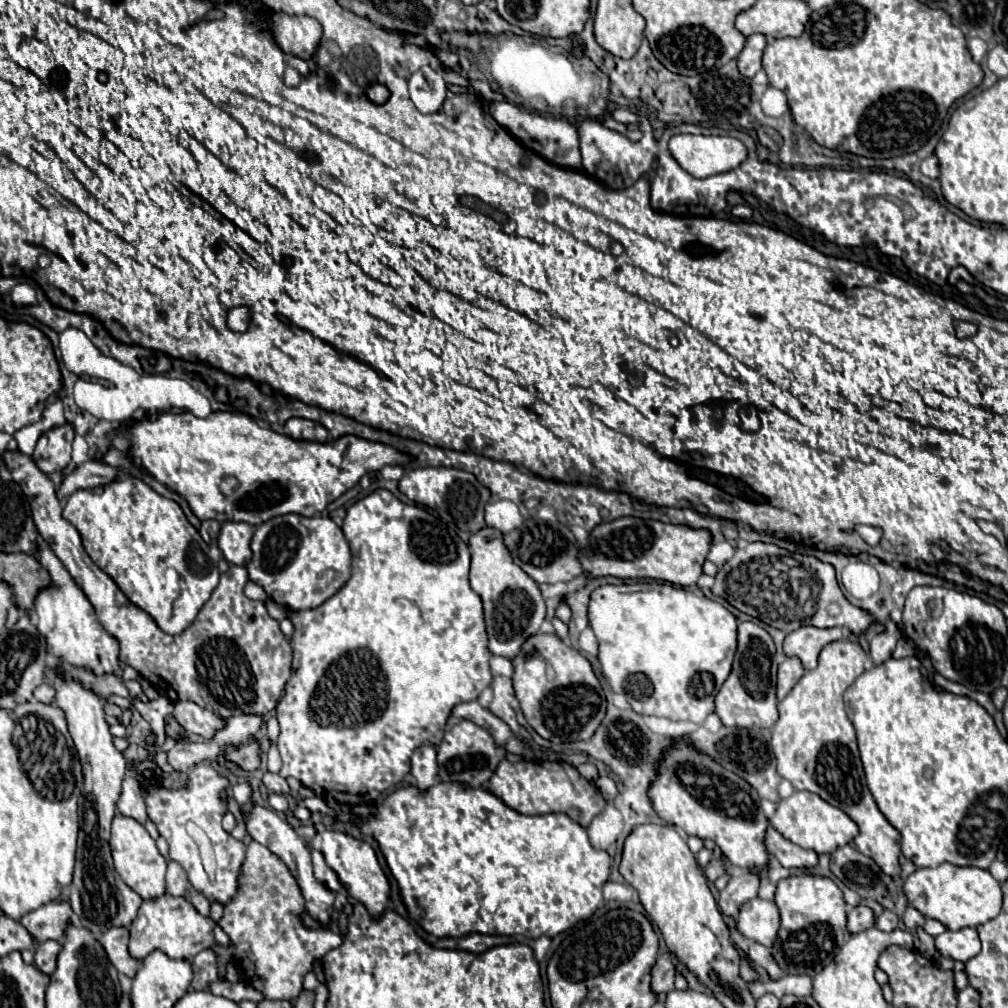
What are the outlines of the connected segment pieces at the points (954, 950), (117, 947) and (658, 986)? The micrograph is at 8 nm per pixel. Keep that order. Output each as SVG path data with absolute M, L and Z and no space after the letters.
M964 927L964 931L944 931L942 935L936 937L936 947L944 957L952 957L954 961L968 961L980 953L980 939L974 927Z
M112 927L108 929L100 943L104 945L108 959L112 961L112 965L122 971L128 977L134 977L138 971L140 961L132 959L132 955L128 955L128 929L126 927Z
M664 951L654 969L652 969L652 989L662 995L674 989L674 975L676 975L676 963L674 963L674 955L670 951Z

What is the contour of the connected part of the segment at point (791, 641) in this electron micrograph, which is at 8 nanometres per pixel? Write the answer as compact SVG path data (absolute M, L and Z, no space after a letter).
M800 627L800 629L786 635L784 655L786 657L798 657L802 661L804 669L810 671L816 667L820 649L832 641L838 641L838 639L842 639L840 627L828 627L828 629Z

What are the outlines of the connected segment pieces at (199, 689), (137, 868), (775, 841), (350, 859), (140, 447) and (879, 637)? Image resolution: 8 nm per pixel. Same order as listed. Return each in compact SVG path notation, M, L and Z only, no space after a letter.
M4 451L2 461L12 473L12 479L22 487L24 495L30 497L30 511L40 537L80 585L92 603L100 625L118 639L118 659L124 665L134 667L168 699L194 701L224 719L242 713L266 715L276 707L290 677L292 649L282 635L278 621L268 615L266 605L244 595L242 589L248 581L246 567L230 565L230 569L220 575L218 587L200 609L196 621L180 635L168 635L146 611L132 605L118 585L92 563L82 547L80 533L62 517L62 503L56 497L52 479L36 467L34 459L22 451Z
M116 813L112 819L112 835L110 835L110 849L114 859L114 869L122 877L122 881L132 887L142 899L154 899L166 893L166 859L160 855L156 841L148 835L144 825L136 823L136 819L128 819L126 815Z
M768 827L764 845L784 867L814 867L818 863L818 855L814 855L812 849L802 849L800 845L784 839L774 827Z
M322 831L322 833L316 833L314 839L312 839L312 849L320 851L328 863L328 867L332 871L336 871L336 875L340 877L342 885L346 887L348 895L358 899L360 903L364 903L370 911L370 915L378 917L386 911L388 907L388 895L390 895L390 883L376 859L376 853L374 849L364 843L362 839L356 839L356 837L350 837L346 833L340 833L340 835L334 835L338 831Z
M212 411L204 419L194 417L192 413L164 413L156 421L142 419L132 423L126 431L130 433L130 453L138 457L140 465L160 483L180 493L200 521L244 521L256 527L286 513L312 517L324 511L326 505L338 499L344 491L352 489L364 475L380 471L384 465L404 465L404 455L384 443L372 443L356 435L342 435L328 443L300 441L268 427L260 427L246 413Z
M888 619L884 625L884 631L876 633L870 641L870 655L872 655L874 665L892 657L892 651L896 647L898 639L900 639L900 629L892 619Z

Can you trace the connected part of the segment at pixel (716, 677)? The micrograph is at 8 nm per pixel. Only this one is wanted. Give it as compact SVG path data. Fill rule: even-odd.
M672 583L600 585L590 595L588 619L598 639L602 675L608 679L614 693L624 693L628 697L636 713L702 723L714 711L714 695L730 675L736 653L738 619L724 605Z

